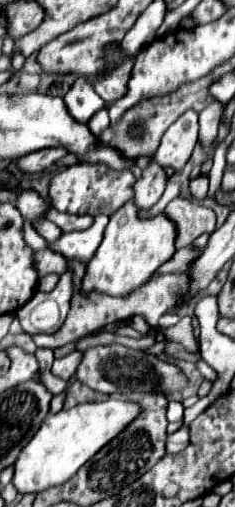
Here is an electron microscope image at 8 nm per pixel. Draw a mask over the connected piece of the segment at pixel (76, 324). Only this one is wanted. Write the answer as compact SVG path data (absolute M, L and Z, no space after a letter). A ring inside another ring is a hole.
M188 245L188 247L178 249L178 251L154 273L154 277L152 277L148 283L144 283L142 287L130 291L130 293L124 295L124 297L112 297L112 295L106 295L106 293L100 293L100 291L84 293L80 285L82 285L82 279L84 279L84 275L86 275L86 263L82 263L82 261L78 261L78 259L70 259L70 261L68 261L68 269L72 271L72 287L74 287L74 293L72 293L72 299L70 299L70 305L72 305L72 307L70 307L70 313L68 313L64 325L62 325L56 333L44 335L44 337L32 337L34 343L36 343L38 347L48 347L48 349L54 351L54 349L58 349L58 347L64 347L64 345L68 345L68 343L72 343L72 341L76 341L76 339L80 339L80 337L92 333L92 331L102 329L102 327L108 325L108 323L126 321L126 319L130 319L130 317L134 317L134 315L144 317L144 321L150 325L150 329L156 331L156 329L158 329L158 319L160 319L174 303L178 303L182 297L186 297L186 293L190 291L188 271L190 271L190 265L200 257L200 253L202 253L202 251L196 249L194 245ZM172 281L176 283L174 289L170 289L170 283L172 283Z

